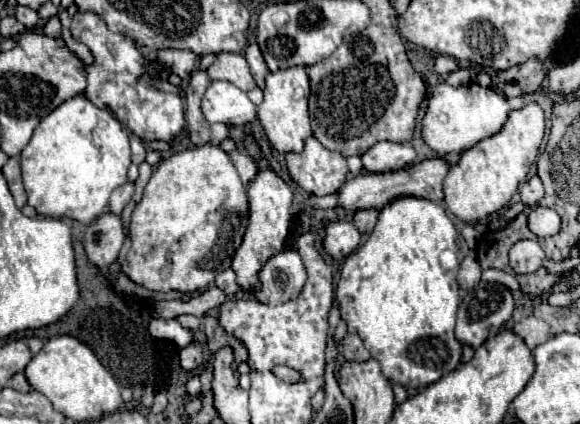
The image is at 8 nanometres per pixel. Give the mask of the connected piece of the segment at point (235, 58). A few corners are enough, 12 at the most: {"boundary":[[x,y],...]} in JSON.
{"boundary":[[216,54],[210,80],[256,88],[244,54]]}

